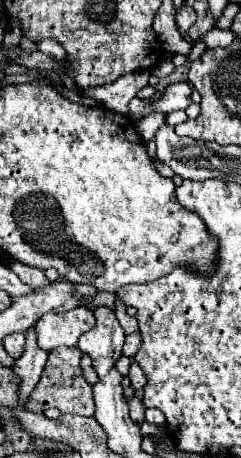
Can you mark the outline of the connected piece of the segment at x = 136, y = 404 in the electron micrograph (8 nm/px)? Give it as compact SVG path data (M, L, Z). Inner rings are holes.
M130 397L128 405L130 405L130 417L136 423L144 423L144 403L138 397Z

